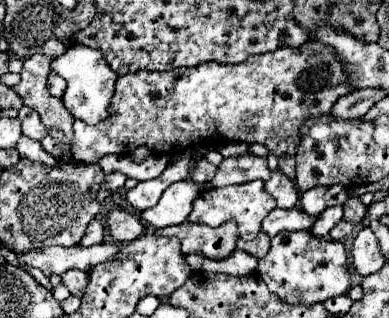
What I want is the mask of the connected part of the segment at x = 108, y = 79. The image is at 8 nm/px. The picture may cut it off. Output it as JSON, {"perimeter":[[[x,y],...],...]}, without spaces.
{"perimeter":[[[73,44],[71,48],[67,48],[65,54],[51,62],[51,70],[67,80],[63,104],[73,114],[73,118],[83,120],[85,124],[99,124],[109,116],[109,104],[115,92],[117,74],[109,68],[107,60],[99,50],[83,44]]]}

